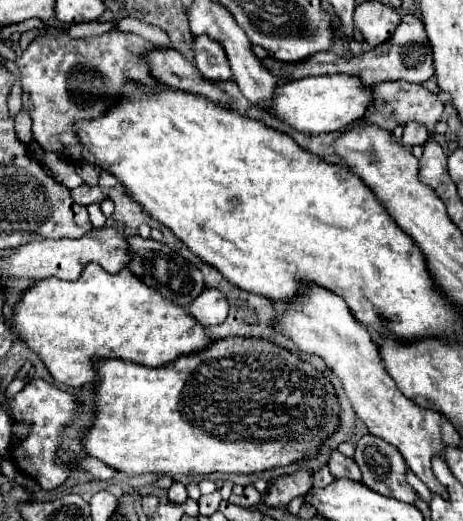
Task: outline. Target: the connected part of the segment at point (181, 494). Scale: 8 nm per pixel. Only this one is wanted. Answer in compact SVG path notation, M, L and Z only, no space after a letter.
M174 481L172 483L172 487L168 489L168 501L178 501L178 503L184 503L188 499L188 495L186 495L186 487L182 485L182 483L178 483L178 481Z

